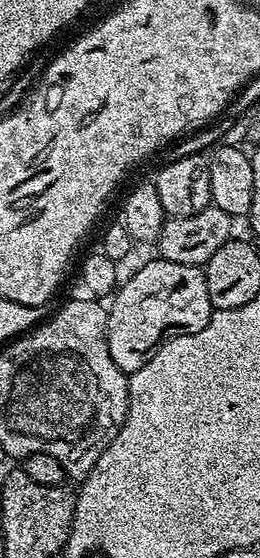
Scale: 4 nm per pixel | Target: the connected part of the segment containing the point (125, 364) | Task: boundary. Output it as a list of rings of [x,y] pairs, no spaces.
[[[154,259],[149,261],[146,265],[141,265],[129,278],[120,282],[119,288],[112,294],[111,302],[108,306],[109,310],[109,322],[107,323],[107,347],[111,351],[111,359],[115,359],[115,367],[119,367],[124,371],[126,375],[139,371],[139,367],[143,367],[143,363],[147,363],[147,359],[151,359],[151,355],[158,349],[158,347],[165,341],[170,341],[172,337],[178,337],[179,335],[187,335],[188,333],[194,333],[195,331],[203,331],[203,327],[207,327],[207,323],[211,319],[213,314],[213,304],[211,299],[207,295],[207,279],[205,278],[204,268],[195,265],[184,265],[183,263],[171,263],[170,261],[163,261],[160,259]]]

